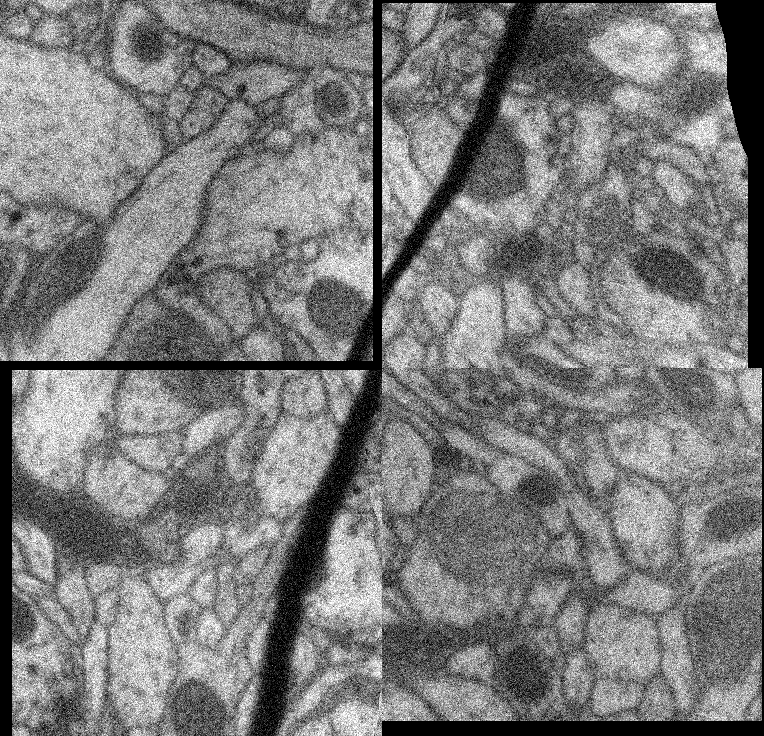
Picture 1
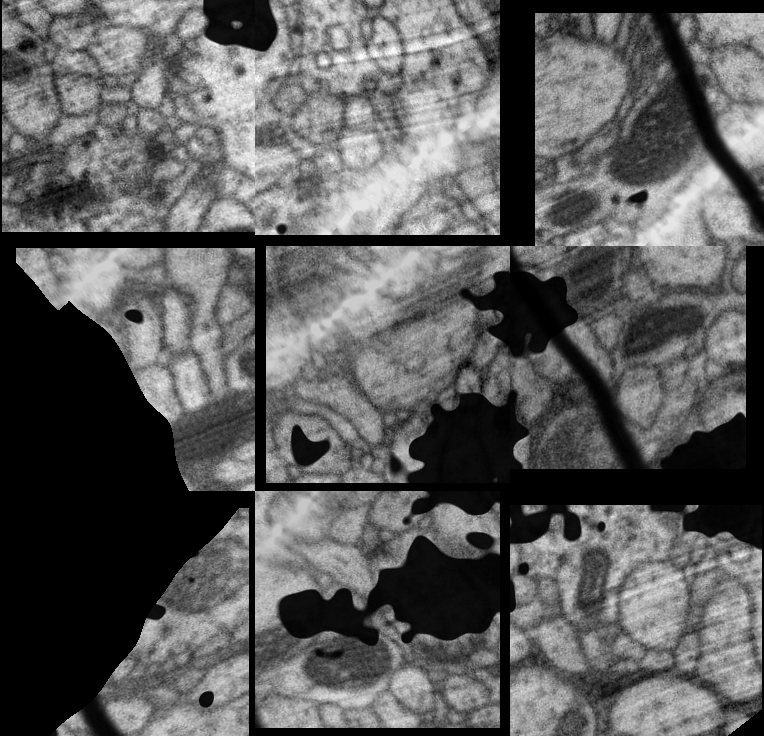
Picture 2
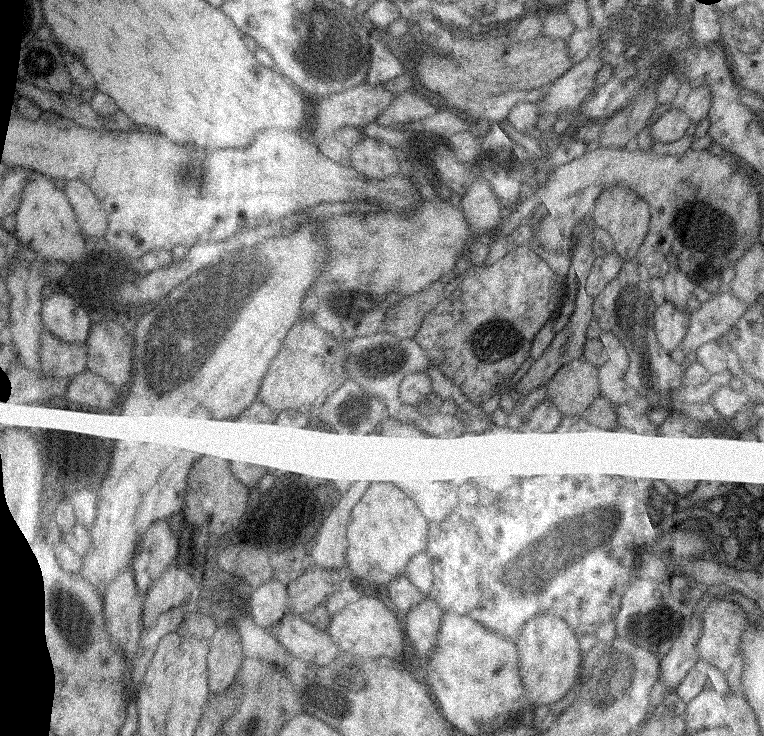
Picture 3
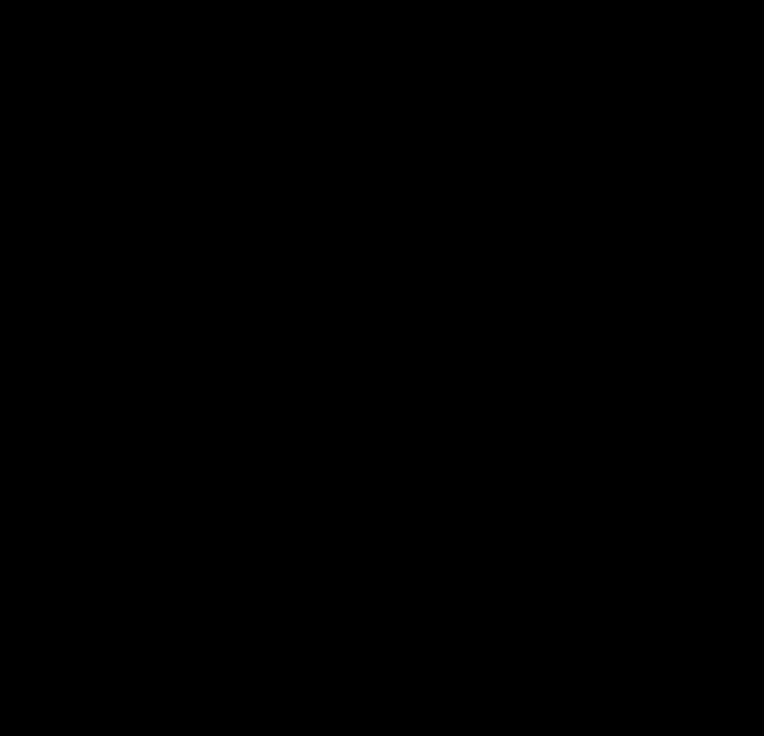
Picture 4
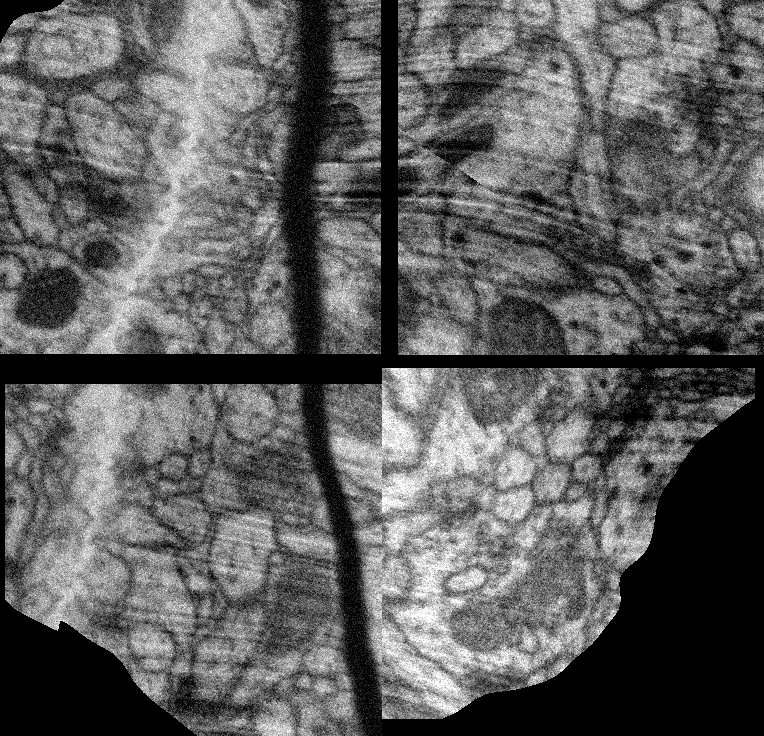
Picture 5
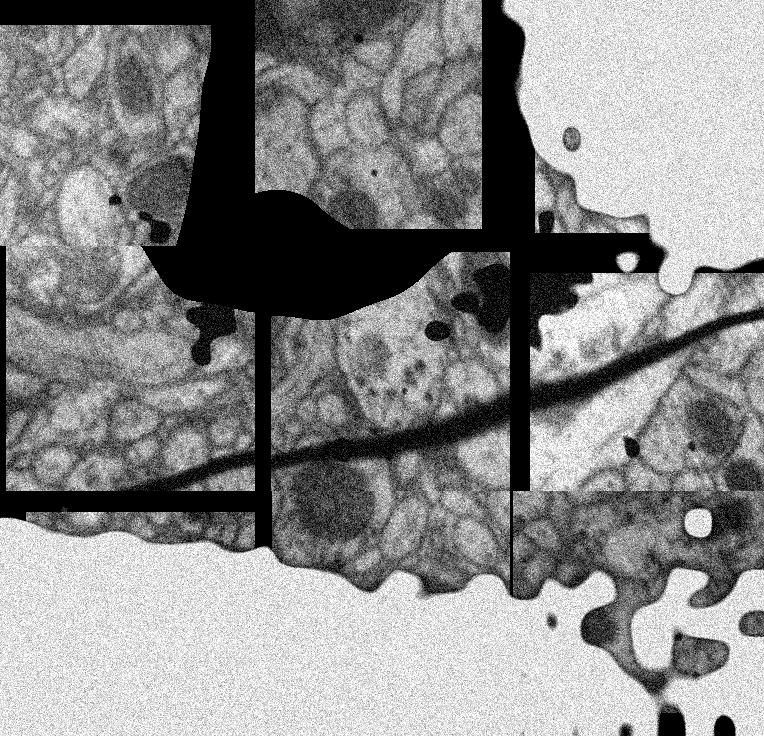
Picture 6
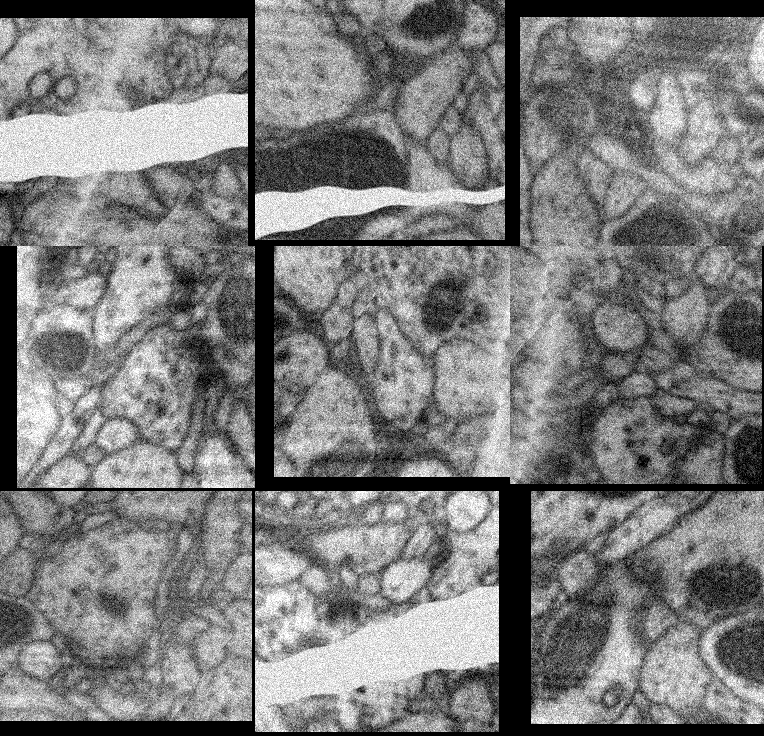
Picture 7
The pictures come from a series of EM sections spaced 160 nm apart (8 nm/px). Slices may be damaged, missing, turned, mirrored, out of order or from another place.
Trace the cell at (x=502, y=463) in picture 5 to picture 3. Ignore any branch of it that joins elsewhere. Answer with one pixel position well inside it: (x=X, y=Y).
(x=572, y=88)

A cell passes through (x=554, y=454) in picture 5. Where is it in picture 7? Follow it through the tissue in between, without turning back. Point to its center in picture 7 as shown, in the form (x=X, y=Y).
(x=270, y=564)

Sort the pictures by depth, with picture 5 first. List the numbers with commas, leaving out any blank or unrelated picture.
5, 2, 7, 3, 6, 1

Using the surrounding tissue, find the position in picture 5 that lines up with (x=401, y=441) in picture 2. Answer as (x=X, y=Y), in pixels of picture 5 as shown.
(x=260, y=538)

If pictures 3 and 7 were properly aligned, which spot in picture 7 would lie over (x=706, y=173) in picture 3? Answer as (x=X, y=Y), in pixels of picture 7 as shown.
(x=104, y=231)

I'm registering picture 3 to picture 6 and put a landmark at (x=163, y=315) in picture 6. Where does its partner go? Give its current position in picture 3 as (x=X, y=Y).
(x=568, y=14)

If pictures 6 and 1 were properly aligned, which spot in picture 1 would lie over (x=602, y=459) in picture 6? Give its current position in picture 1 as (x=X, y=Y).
(x=94, y=455)

